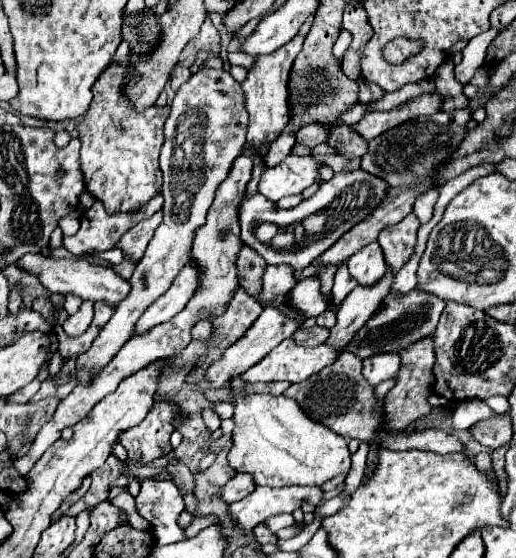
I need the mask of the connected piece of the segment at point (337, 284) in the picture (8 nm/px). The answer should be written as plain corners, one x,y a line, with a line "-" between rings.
346,261
338,265
338,271
336,271
336,281
334,281
334,299
336,299
336,309
340,307
340,299
344,299
354,287
356,287
356,279
352,279
352,275
348,273
348,267
346,267

